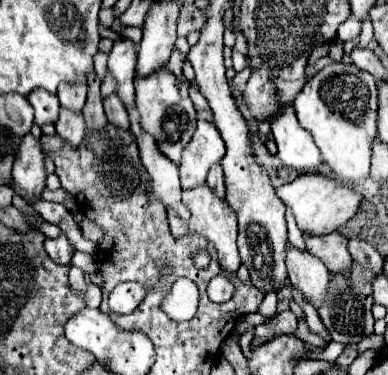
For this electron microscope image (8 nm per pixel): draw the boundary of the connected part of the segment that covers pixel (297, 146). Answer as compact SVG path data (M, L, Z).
M287 106L269 122L277 144L277 156L289 168L315 172L321 166L321 154L311 134L303 130L295 116L295 108Z

